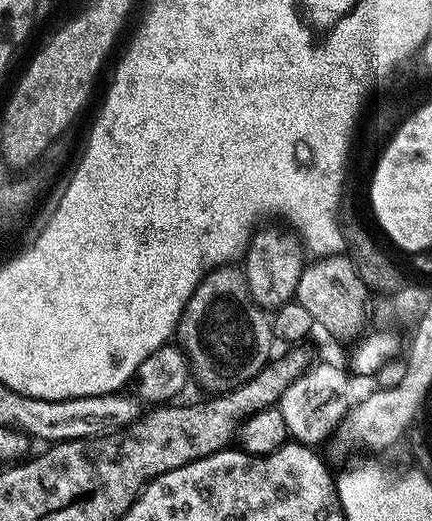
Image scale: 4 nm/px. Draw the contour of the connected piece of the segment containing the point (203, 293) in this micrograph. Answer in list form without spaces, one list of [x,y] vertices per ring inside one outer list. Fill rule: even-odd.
[[[233,265],[220,266],[202,277],[202,282],[192,292],[188,304],[184,308],[182,318],[178,322],[176,342],[186,355],[189,373],[203,386],[210,396],[221,396],[230,390],[240,388],[248,380],[252,380],[266,367],[272,357],[272,322],[261,306],[255,304],[246,283],[246,275]]]

